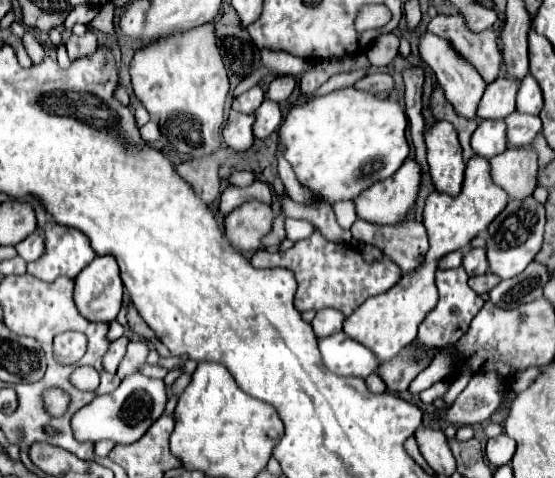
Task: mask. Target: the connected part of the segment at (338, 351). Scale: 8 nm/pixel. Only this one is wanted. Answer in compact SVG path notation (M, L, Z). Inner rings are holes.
M344 331L318 341L322 363L342 377L366 379L380 367L380 359L358 341L350 339Z

